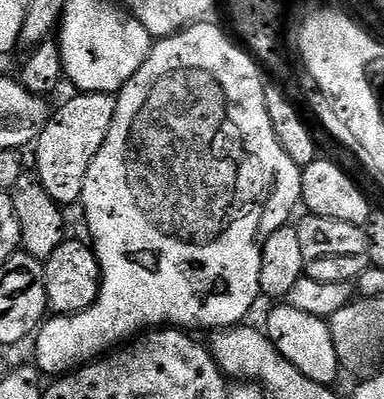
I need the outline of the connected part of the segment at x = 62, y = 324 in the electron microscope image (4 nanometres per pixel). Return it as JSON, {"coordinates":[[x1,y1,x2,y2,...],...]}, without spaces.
{"coordinates":[[200,20,177,34,158,39,152,45,145,64,137,68,133,80,129,80,119,91,115,100,115,115,113,124,109,128,109,136,105,136,105,144,101,144,101,152,97,152,93,164,89,164,89,172,85,172,85,188,81,199,83,214,87,217,87,230,91,233,89,242,99,261,103,283,97,300,89,309,79,314,48,317,39,327,33,338,33,343,35,342,33,362,40,375,62,376,78,370,79,367,114,351,120,344,134,339,144,328,171,327,186,328,191,332,199,332,195,330,218,332,238,326,246,319,243,317,254,308,255,301,261,298,259,281,265,240,269,240,269,236,273,236,277,228,288,225,292,221,291,213,297,208,300,209,303,196,301,192,303,171,300,166,293,164,293,160,289,160,285,148,281,148,279,137,275,135,269,108,265,108,267,86,265,81,263,82,264,71,242,45,232,40,228,31,222,25,220,26,214,26,211,20]]}

